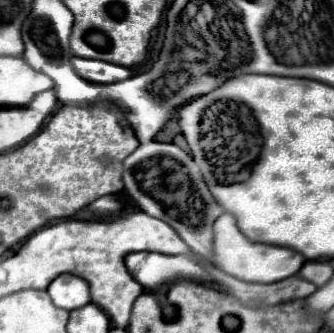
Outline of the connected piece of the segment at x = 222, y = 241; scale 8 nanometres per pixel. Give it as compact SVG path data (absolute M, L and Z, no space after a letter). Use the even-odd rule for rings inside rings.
M224 214L220 216L220 220L216 220L214 224L214 248L216 248L216 260L212 260L212 264L216 268L220 268L222 272L244 280L244 282L256 282L256 284L272 284L278 280L284 280L288 276L294 276L302 264L306 262L306 258L302 254L298 254L296 250L290 248L282 248L282 246L268 246L268 244L254 244L250 242L236 226L236 220L232 214Z

